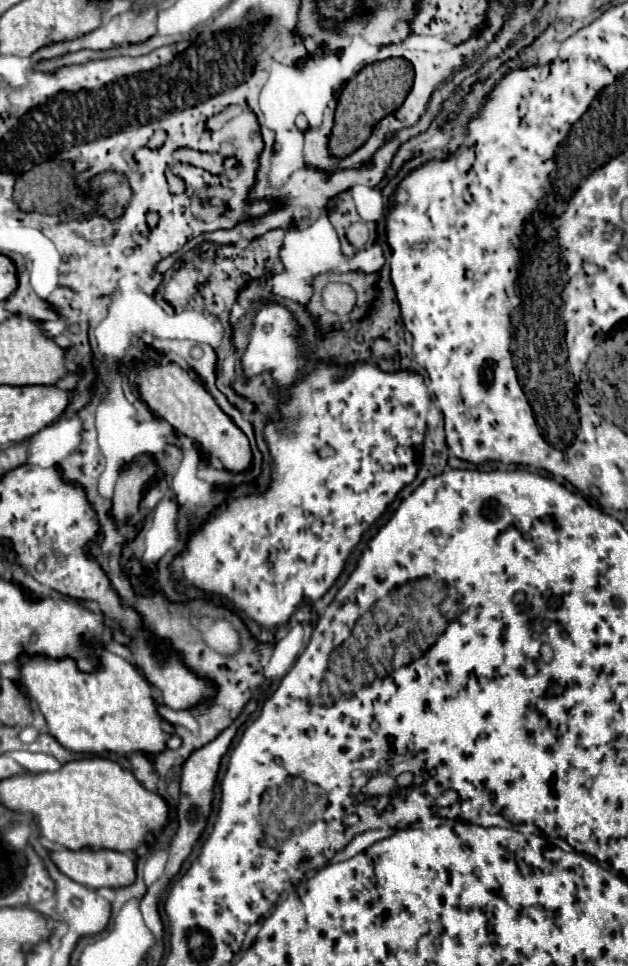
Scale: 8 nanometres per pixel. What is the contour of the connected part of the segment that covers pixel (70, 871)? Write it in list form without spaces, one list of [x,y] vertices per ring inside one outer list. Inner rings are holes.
[[[80,848],[80,850],[54,850],[50,852],[52,862],[56,868],[66,874],[70,880],[84,884],[88,888],[118,888],[118,886],[128,886],[134,882],[136,872],[134,872],[134,858],[126,852],[116,852],[116,850],[92,850],[92,848]]]

